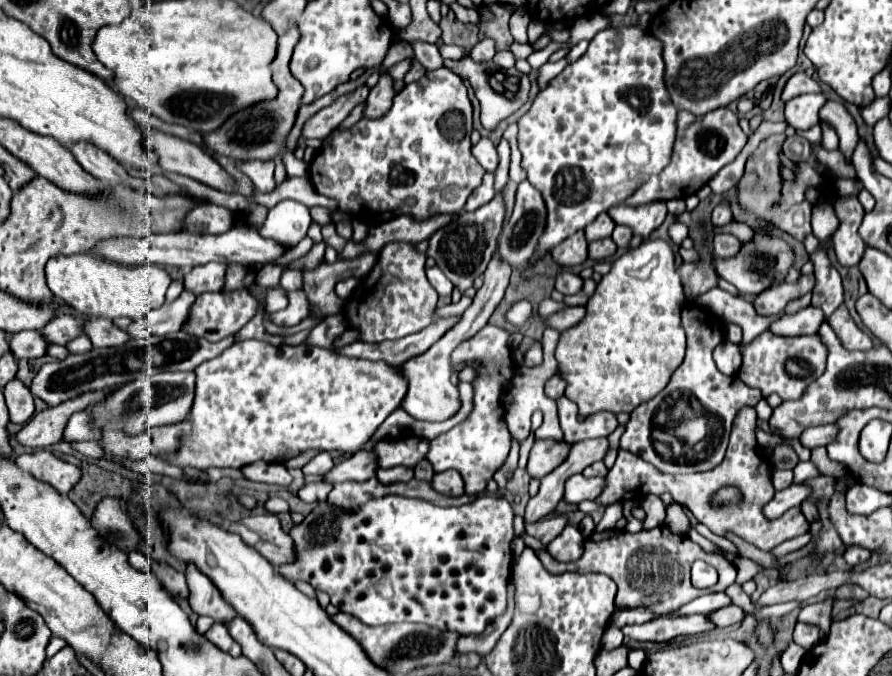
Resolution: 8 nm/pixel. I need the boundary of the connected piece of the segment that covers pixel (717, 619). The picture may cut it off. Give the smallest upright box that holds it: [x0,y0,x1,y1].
[707,604,745,628]

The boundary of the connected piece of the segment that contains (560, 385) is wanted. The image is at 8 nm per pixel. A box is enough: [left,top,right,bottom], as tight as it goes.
[545,372,565,400]

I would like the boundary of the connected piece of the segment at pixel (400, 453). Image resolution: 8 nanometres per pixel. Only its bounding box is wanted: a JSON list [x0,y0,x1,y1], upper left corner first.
[371,438,429,468]

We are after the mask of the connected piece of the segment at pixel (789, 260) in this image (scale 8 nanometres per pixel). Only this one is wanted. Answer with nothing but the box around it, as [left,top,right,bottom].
[717,234,795,294]

